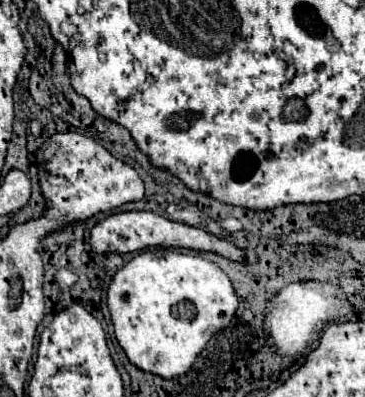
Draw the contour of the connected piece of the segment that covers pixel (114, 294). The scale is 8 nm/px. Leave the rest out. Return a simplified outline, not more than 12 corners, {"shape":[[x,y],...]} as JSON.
{"shape":[[149,249],[107,305],[129,361],[185,375],[239,297],[199,255]]}

